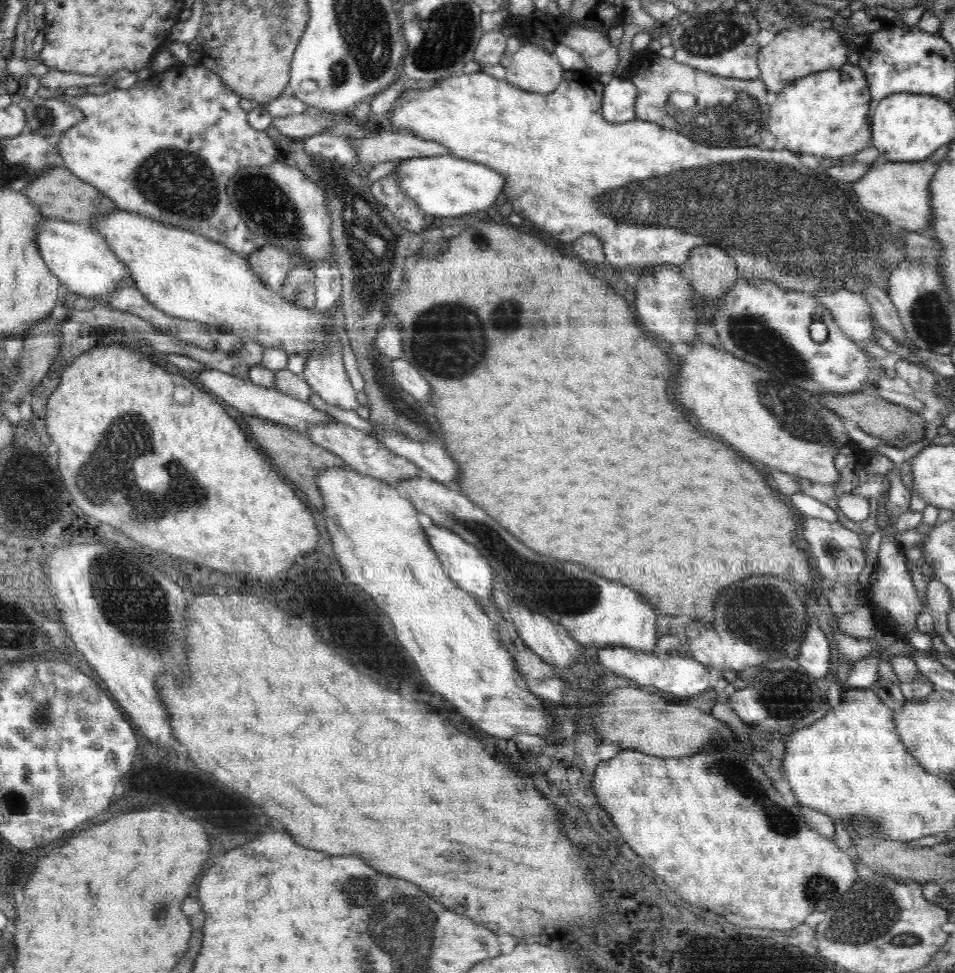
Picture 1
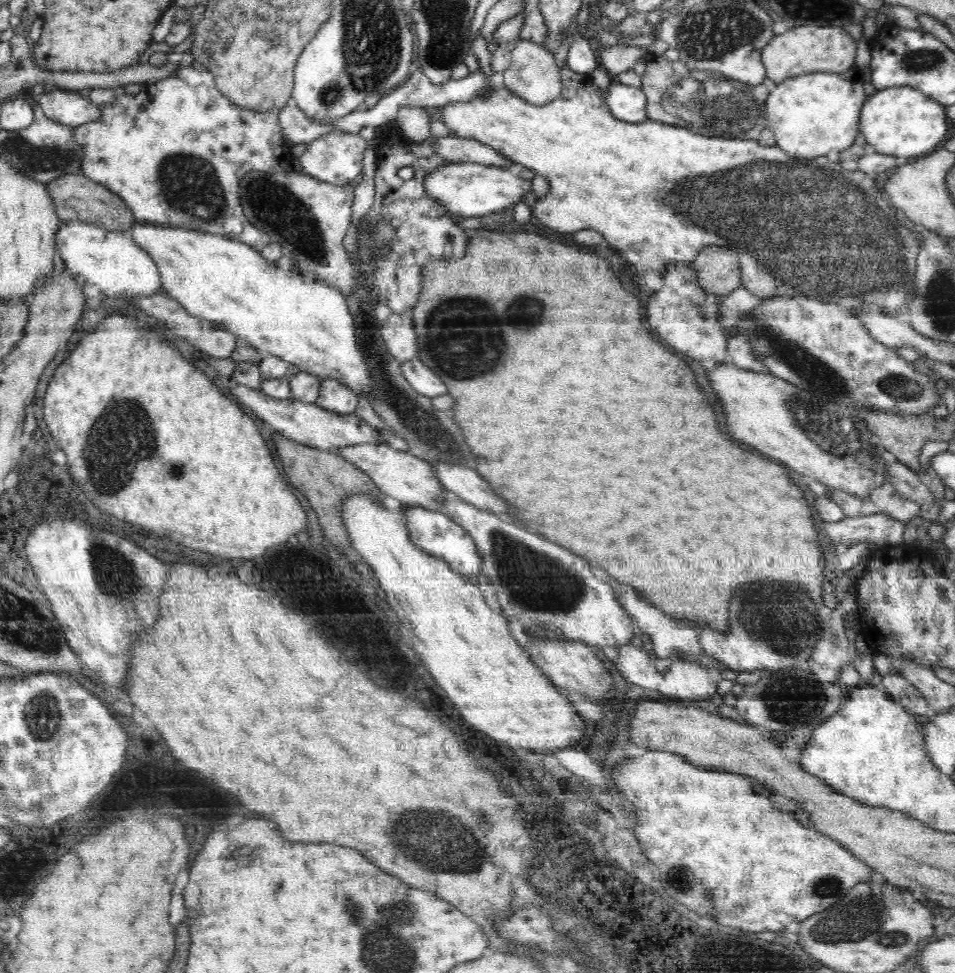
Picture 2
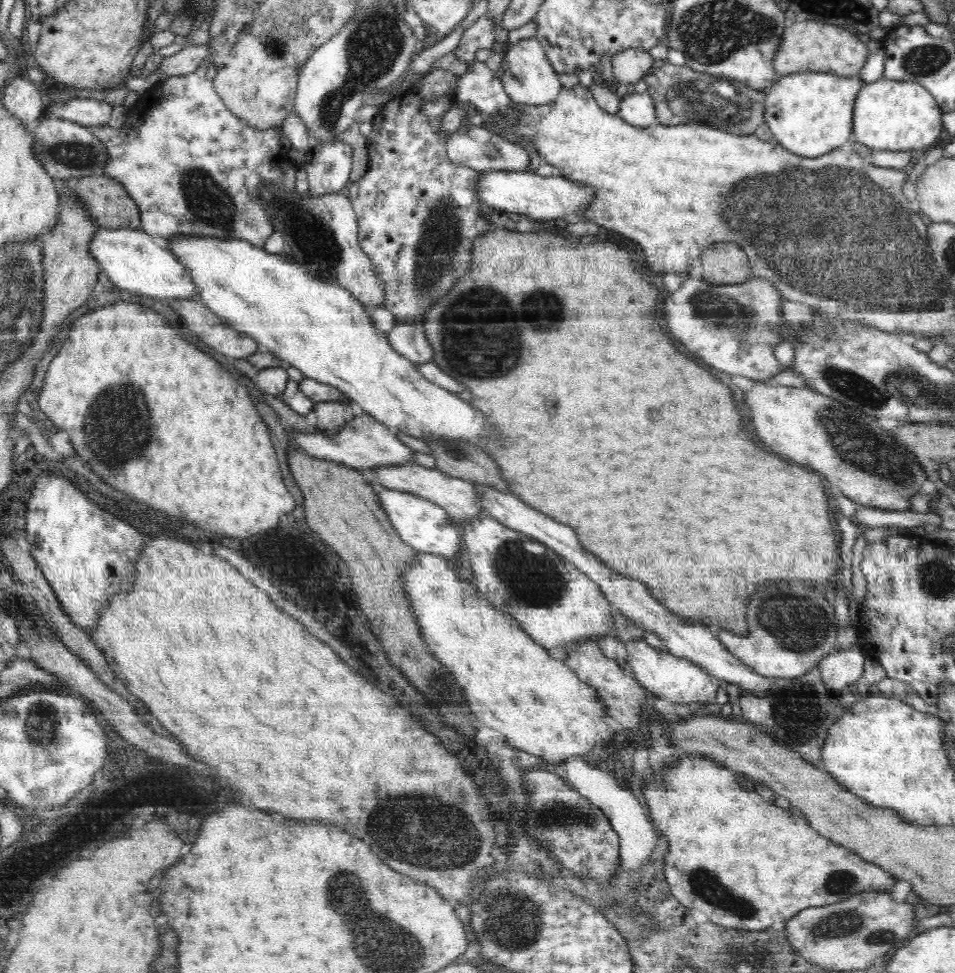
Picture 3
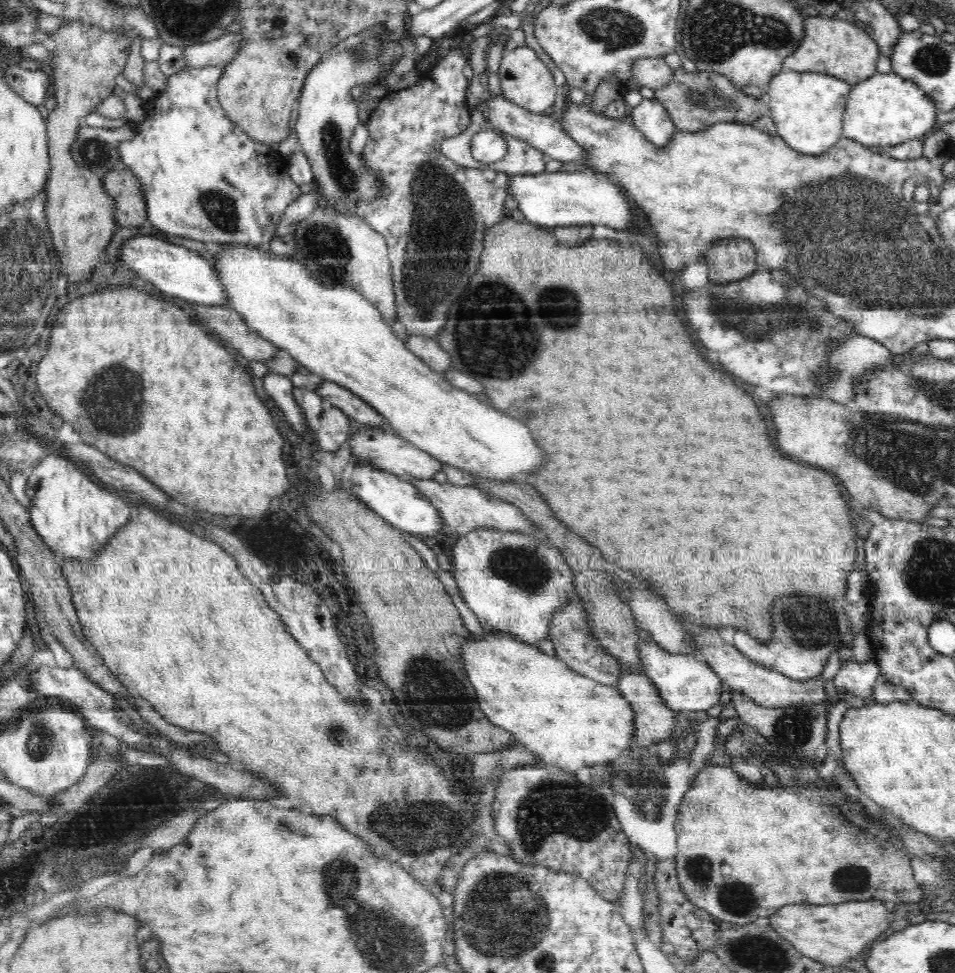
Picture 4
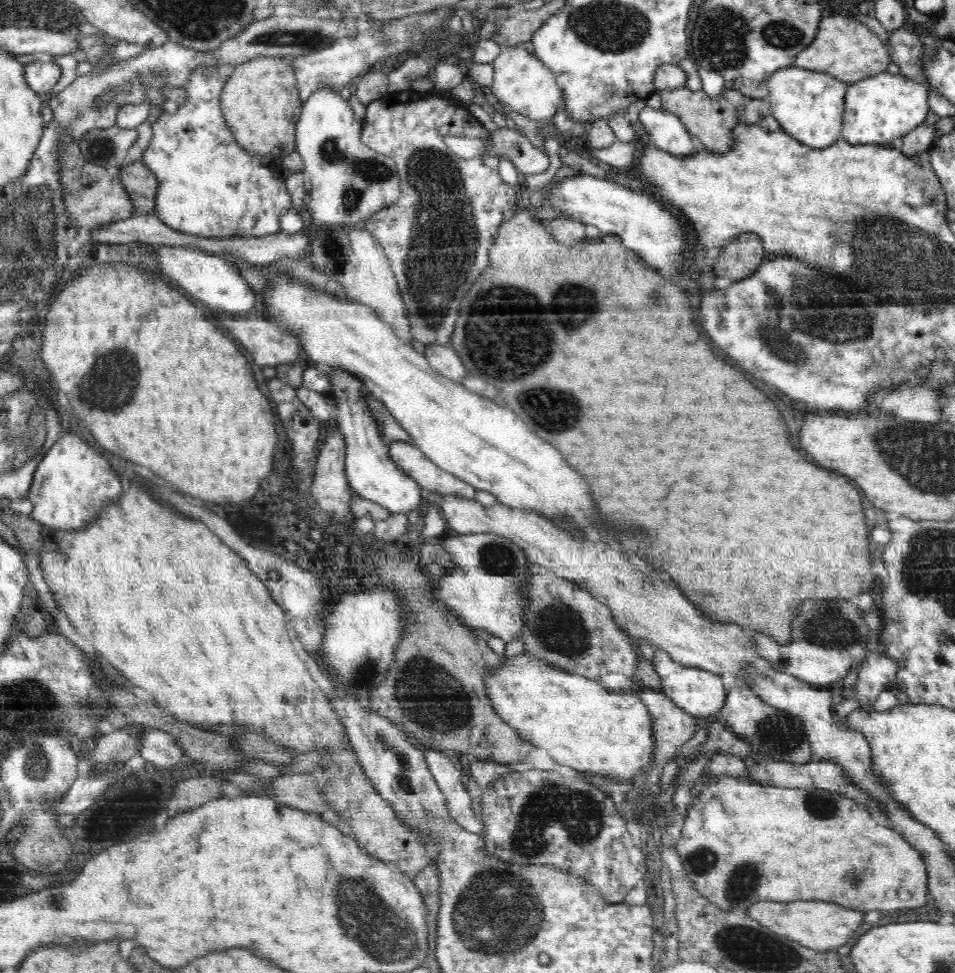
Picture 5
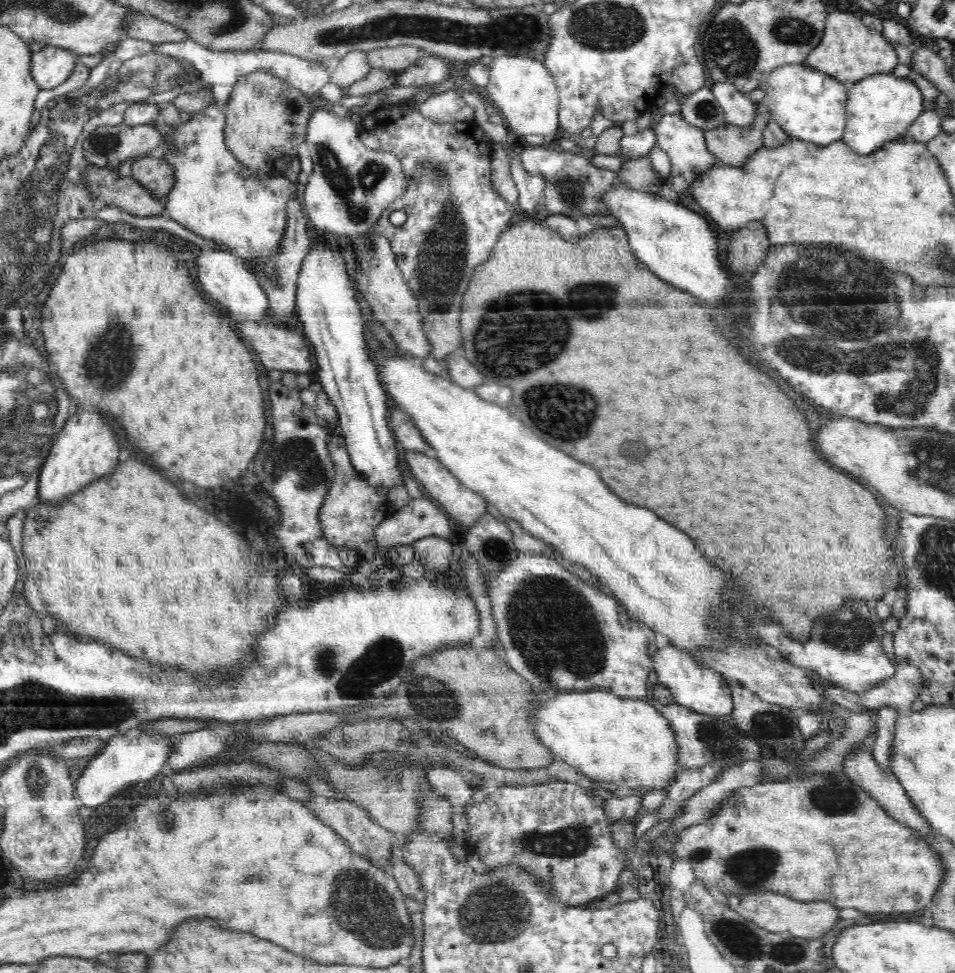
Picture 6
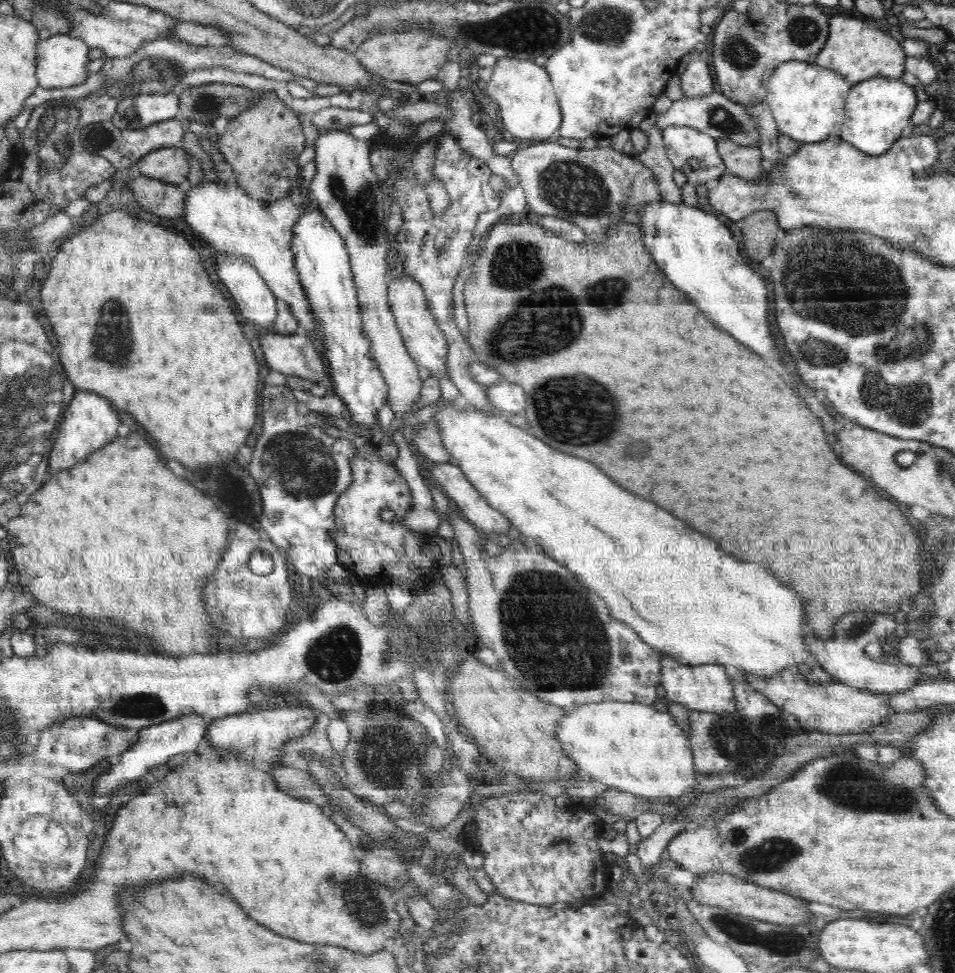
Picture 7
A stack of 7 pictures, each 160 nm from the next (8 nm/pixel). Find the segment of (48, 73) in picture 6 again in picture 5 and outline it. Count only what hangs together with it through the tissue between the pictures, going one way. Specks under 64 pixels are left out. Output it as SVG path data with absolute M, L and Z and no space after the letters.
M40 57L33 64L26 66L26 83L42 98L56 86L61 77L61 70L49 57Z

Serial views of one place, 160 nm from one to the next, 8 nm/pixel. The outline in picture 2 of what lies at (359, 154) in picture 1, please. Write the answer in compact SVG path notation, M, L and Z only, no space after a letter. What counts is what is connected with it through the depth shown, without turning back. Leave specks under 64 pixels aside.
M444 136L433 144L433 152L455 163L476 163L486 166L514 168L508 156L502 156L496 148L478 143L478 140L465 137Z

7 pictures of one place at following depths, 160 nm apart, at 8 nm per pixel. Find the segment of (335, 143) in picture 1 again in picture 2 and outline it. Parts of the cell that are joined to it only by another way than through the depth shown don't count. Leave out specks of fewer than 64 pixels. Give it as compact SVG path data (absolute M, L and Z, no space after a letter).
M330 132L328 136L312 140L306 151L297 160L299 170L320 181L334 185L348 185L357 181L363 170L363 158L366 150L376 149L376 138L364 140L359 134Z

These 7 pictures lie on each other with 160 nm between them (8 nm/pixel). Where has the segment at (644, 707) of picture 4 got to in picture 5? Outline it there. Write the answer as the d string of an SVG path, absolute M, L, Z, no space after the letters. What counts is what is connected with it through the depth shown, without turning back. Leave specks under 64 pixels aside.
M635 686L634 693L649 708L650 716L653 719L653 736L656 737L656 747L653 748L652 764L648 767L650 772L646 774L646 780L634 780L634 784L642 786L659 786L659 779L663 772L664 765L676 754L676 750L685 742L688 742L696 732L700 718L688 714L679 706L674 704L671 698L664 693L652 688L638 688Z

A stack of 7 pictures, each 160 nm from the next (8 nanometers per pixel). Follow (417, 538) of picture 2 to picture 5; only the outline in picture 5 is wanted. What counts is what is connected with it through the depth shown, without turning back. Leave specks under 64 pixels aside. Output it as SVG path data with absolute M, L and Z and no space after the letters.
M343 370L332 372L332 390L338 400L337 426L346 439L345 473L349 485L359 496L380 504L390 514L408 514L422 508L422 488L398 468L389 455L389 441L381 435L369 408L368 392L364 396L362 382Z

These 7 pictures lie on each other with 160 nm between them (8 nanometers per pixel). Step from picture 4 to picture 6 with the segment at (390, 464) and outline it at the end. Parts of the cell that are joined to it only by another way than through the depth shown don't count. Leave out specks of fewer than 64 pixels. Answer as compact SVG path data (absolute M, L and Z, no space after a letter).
M401 450L401 460L411 476L420 480L422 488L426 489L430 496L436 498L446 508L446 514L462 524L470 526L477 522L482 515L488 513L486 511L487 500L477 492L466 488L466 485L462 484L438 459L428 457L423 452Z

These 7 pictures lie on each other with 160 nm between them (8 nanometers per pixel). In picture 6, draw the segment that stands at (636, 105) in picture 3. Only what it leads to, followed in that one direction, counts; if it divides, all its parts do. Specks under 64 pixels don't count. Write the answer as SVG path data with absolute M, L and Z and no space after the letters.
M665 114L656 125L656 147L662 148L671 162L671 176L682 176L688 184L700 180L705 172L716 165L713 154L708 152L705 145L704 132L696 126L691 126L682 118L682 115Z

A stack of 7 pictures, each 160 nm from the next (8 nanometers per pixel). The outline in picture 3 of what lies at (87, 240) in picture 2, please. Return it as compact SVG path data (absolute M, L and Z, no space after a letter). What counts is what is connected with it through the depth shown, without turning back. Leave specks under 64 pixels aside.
M101 229L90 243L89 252L99 270L122 292L152 298L192 299L196 296L197 290L184 266L160 240L142 229Z

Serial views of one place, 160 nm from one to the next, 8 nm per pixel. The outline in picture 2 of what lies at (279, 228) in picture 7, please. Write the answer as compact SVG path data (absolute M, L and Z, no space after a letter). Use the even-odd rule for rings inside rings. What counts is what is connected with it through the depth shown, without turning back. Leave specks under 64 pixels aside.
M196 60L170 78L143 85L136 96L121 95L114 102L97 106L101 117L74 129L74 141L81 146L83 154L80 174L120 196L139 223L190 228L236 238L258 252L268 245L270 238L266 233L256 230L246 220L238 185L246 173L258 169L266 169L269 173L281 171L282 160L296 160L291 153L292 144L285 143L283 138L277 111L257 113L234 105L218 91L212 72ZM230 217L242 223L242 232L237 235L224 231L224 222Z

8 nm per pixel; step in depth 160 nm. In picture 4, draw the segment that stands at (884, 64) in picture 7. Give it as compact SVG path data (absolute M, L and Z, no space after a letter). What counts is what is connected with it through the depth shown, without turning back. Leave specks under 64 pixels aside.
M808 17L805 24L806 36L800 46L785 58L784 71L818 72L844 80L851 86L862 80L870 79L877 73L876 65L881 53L876 41L866 32L852 26L851 19L846 21L838 17Z

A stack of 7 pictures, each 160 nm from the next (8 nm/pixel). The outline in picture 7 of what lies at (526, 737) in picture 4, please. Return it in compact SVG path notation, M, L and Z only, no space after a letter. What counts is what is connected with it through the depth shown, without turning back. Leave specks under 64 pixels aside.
M602 701L601 703L586 703L580 708L574 707L573 710L565 710L565 716L557 724L556 737L561 741L562 748L566 756L570 757L577 765L585 778L599 780L609 785L611 788L623 790L630 794L641 796L643 799L654 799L662 803L676 802L681 799L681 795L696 791L697 771L693 765L693 751L690 748L689 737L687 733L678 726L675 719L669 712L656 711L652 705L645 705L633 702Z

